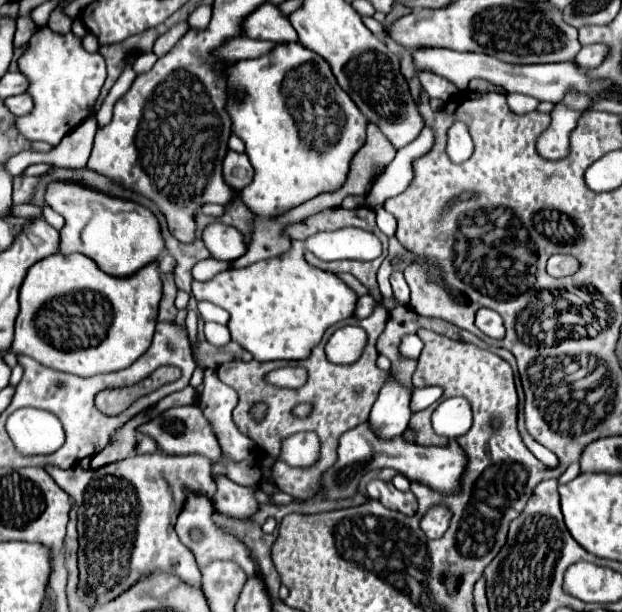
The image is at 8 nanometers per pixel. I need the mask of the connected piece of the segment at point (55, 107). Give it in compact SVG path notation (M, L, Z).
M40 27L30 39L30 45L18 65L30 81L28 93L36 97L32 115L18 117L20 133L24 133L30 141L46 141L56 147L64 135L74 131L86 117L92 115L94 103L106 79L104 57L85 51L81 39L71 31L66 35L56 35L48 27Z

